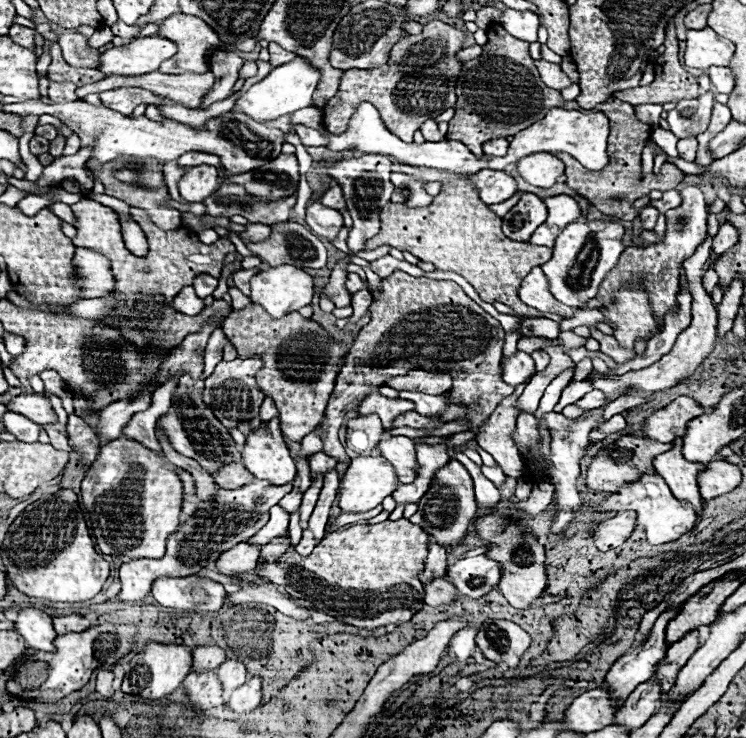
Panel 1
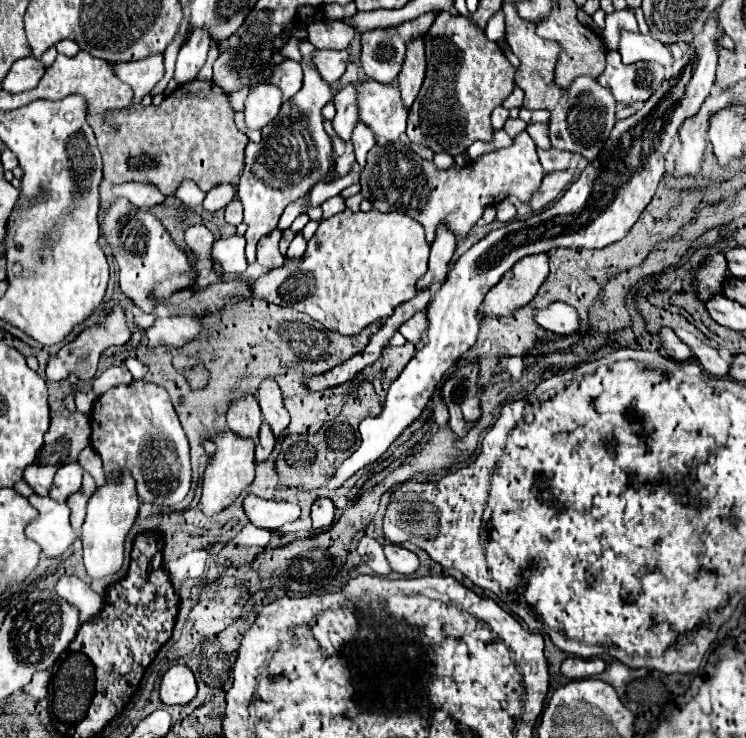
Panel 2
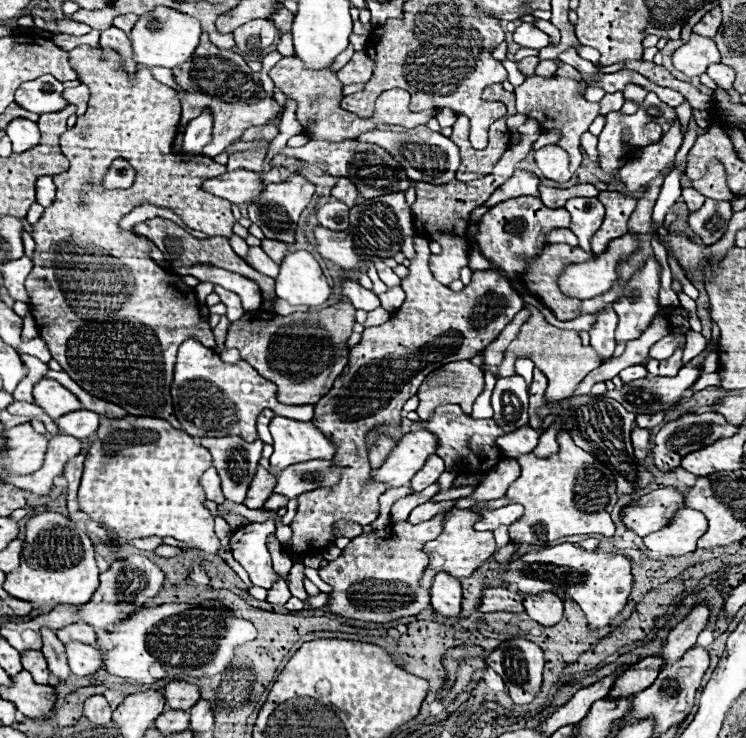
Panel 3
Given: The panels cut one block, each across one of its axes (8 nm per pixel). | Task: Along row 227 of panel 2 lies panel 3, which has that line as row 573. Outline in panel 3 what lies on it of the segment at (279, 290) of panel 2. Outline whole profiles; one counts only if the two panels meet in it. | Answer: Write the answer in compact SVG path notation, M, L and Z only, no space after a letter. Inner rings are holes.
M440 512L422 524L390 524L386 530L352 538L334 562L328 562L324 568L320 568L320 578L334 586L328 602L330 612L366 622L392 622L404 616L420 614L430 604L430 594L418 588L418 576L422 576L428 564L422 544L440 536L444 516L446 512ZM396 584L410 590L390 590L390 586Z

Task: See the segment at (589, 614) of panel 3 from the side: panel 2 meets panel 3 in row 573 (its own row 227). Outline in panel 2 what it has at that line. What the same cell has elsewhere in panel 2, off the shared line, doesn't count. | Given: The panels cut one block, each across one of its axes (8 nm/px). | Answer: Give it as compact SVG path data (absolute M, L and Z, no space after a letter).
M710 18L704 30L694 36L688 52L672 64L662 88L656 90L634 116L616 122L610 140L604 144L594 164L584 168L580 178L568 186L552 208L524 220L512 220L504 228L492 230L460 256L448 272L446 282L436 290L432 302L428 304L430 328L424 348L414 354L398 380L390 384L382 412L360 422L362 444L330 476L332 488L342 486L360 468L376 462L394 444L394 440L416 418L420 418L446 370L456 366L462 354L474 346L480 326L476 310L482 304L482 298L520 258L548 254L554 248L604 248L622 240L630 232L656 192L664 174L666 154L678 134L678 128L684 124L686 116L694 116L698 112L704 98L712 92L720 46L716 44L718 32L718 22Z

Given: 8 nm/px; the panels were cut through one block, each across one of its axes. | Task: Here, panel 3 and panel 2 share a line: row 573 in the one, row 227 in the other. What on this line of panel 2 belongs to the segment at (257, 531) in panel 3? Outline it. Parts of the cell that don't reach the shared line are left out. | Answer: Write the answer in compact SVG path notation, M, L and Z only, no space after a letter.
M302 42L300 52L304 86L300 92L296 92L294 98L286 100L280 114L262 128L262 142L248 142L246 146L246 166L238 184L238 198L244 204L244 224L248 226L244 234L248 264L256 262L256 242L276 228L288 204L306 196L310 188L326 176L330 168L330 156L334 154L330 136L322 126L322 108L334 98L334 90L314 68L316 48L310 42Z

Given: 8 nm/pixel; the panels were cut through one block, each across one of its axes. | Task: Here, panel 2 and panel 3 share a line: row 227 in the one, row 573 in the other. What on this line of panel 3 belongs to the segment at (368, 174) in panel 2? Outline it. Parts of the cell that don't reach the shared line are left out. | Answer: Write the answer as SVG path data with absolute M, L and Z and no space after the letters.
M452 508L446 514L446 522L444 522L444 530L436 540L430 540L428 544L424 544L424 552L430 556L430 564L426 566L422 578L420 578L420 588L430 590L432 580L438 572L448 572L450 576L456 578L468 578L472 576L482 562L486 562L492 554L494 554L494 536L492 532L478 532L474 530L474 524L480 520L480 516L476 516L472 510L460 510L460 508Z

